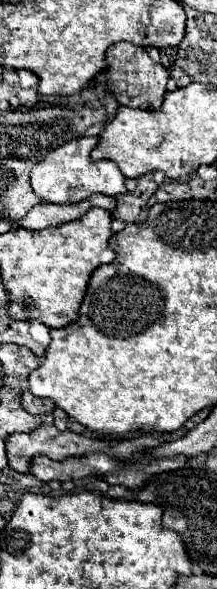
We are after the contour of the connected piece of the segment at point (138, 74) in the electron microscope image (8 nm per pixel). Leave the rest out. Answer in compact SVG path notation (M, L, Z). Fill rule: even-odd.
M120 42L108 48L104 74L106 74L108 90L114 94L118 104L132 106L132 108L158 108L162 104L166 82L170 78L168 70L162 64L156 64L144 48L128 42Z

